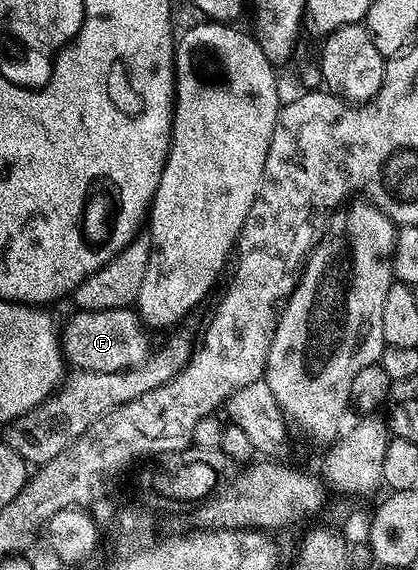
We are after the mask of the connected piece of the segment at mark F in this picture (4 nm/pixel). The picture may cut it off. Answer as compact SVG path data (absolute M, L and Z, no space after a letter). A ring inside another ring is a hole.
M136 309L77 310L73 322L69 322L59 334L59 350L64 361L73 365L74 371L115 372L140 367L147 358L146 352L133 350L133 341L143 331Z

